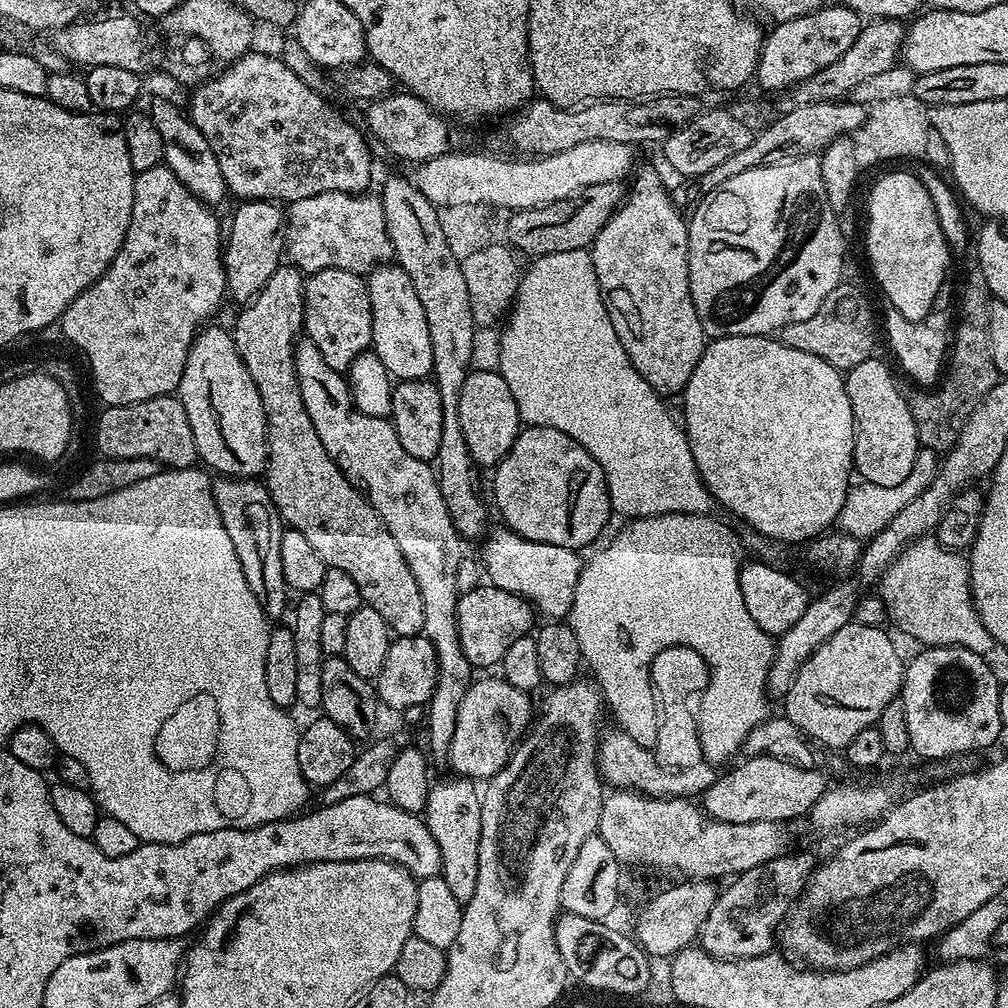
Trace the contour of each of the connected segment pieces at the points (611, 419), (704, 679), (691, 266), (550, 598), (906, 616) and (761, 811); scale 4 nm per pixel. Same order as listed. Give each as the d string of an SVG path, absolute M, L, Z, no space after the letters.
M587 248L578 250L562 250L558 254L546 254L545 256L535 257L532 264L523 269L520 285L517 288L515 301L510 311L507 313L506 321L508 325L500 332L501 358L498 371L500 377L510 386L510 394L514 394L514 406L518 406L518 414L525 425L537 428L546 426L554 430L562 430L574 442L578 442L602 466L604 477L608 483L608 497L612 503L612 511L617 517L639 518L641 516L661 516L662 514L698 514L699 516L709 515L713 511L714 501L710 490L702 482L698 474L698 466L694 462L694 454L690 454L690 442L688 434L684 431L681 421L676 420L668 413L668 408L663 404L661 393L656 392L634 370L634 362L630 362L630 354L626 354L622 342L618 339L618 334L614 330L614 322L610 322L610 314L606 310L606 302L600 293L598 286L598 274L594 270L591 251Z
M667 647L655 656L651 664L652 687L660 705L660 722L654 751L659 762L670 770L689 768L703 761L703 739L700 726L690 712L688 700L707 689L711 669L692 647Z
M800 156L796 160L783 160L774 166L758 166L754 170L742 170L742 174L734 174L722 186L715 188L710 195L704 197L691 209L692 216L688 220L688 277L690 278L690 294L694 302L694 310L702 322L705 337L722 336L766 336L779 333L781 328L790 326L790 322L802 322L826 302L826 294L837 288L842 282L840 276L844 272L844 236L840 233L838 214L826 202L826 186L822 186L822 166L820 156Z
M504 526L496 531L493 529L483 544L484 572L489 583L508 593L520 595L532 604L539 615L548 616L547 619L562 620L567 617L584 565L583 558L575 549L534 542Z
M921 538L909 544L904 553L884 571L878 585L878 595L884 604L887 619L893 620L906 635L913 636L920 646L965 648L987 657L988 651L997 647L997 642L990 630L982 626L982 618L972 601L972 579L968 562L969 557L963 551L943 548L934 538Z
M776 754L762 756L750 756L737 766L733 772L717 775L716 780L702 794L702 807L708 815L715 820L726 822L762 822L763 820L782 820L792 822L795 816L807 817L812 808L818 802L818 798L824 793L826 781L824 776L816 768L799 768L788 760L779 760Z

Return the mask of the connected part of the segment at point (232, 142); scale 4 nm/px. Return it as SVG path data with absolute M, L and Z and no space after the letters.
M249 50L246 55L239 56L237 60L227 65L225 72L220 72L216 77L205 79L191 89L192 101L186 104L187 115L192 117L194 126L202 130L202 134L210 142L210 150L214 150L214 158L218 158L218 170L222 170L222 178L226 182L229 193L237 201L270 200L283 202L285 205L293 204L302 198L314 198L314 194L330 194L331 192L355 192L364 194L369 191L368 183L372 180L372 152L364 141L365 133L355 128L344 116L339 116L298 73L292 68L287 68L276 56L267 56L264 52Z

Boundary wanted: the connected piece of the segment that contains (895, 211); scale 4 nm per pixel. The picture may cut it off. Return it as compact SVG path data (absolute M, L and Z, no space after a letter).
M915 171L888 172L873 182L872 189L868 192L868 260L872 263L872 272L876 275L885 298L889 300L887 303L898 310L902 318L921 320L937 307L936 299L948 276L948 263L954 260L954 256L943 237L934 203Z

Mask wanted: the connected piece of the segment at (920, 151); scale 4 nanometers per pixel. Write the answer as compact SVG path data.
M915 96L892 98L890 103L880 103L873 107L864 124L853 133L854 156L861 168L868 168L886 160L896 158L923 157L926 148L926 134L931 124L928 118L928 106Z

